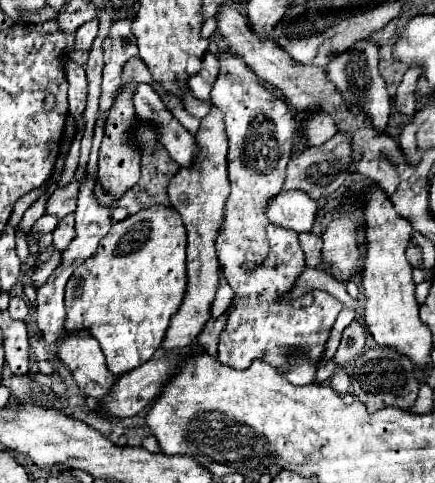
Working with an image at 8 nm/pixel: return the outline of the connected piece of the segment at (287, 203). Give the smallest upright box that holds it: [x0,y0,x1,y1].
[266,190,318,234]

